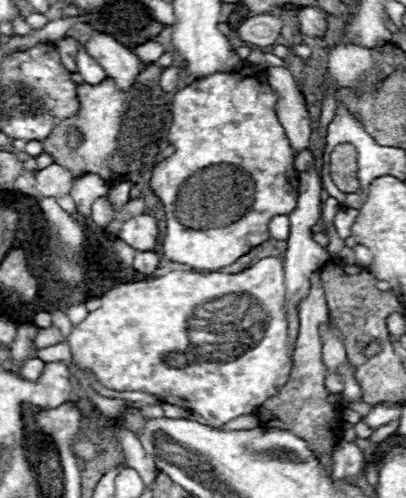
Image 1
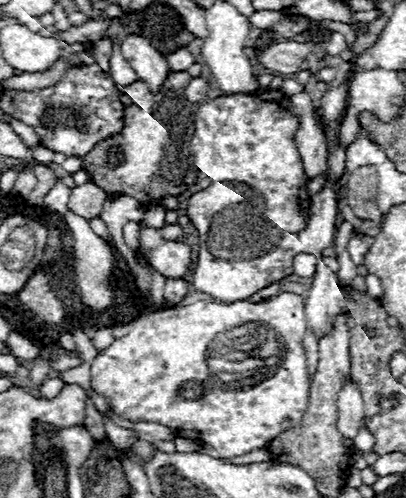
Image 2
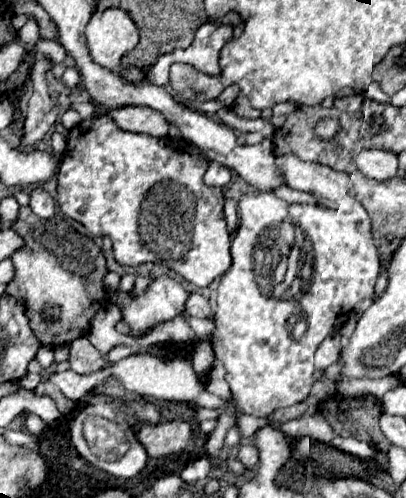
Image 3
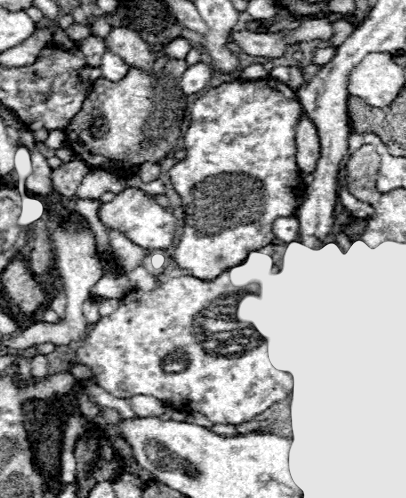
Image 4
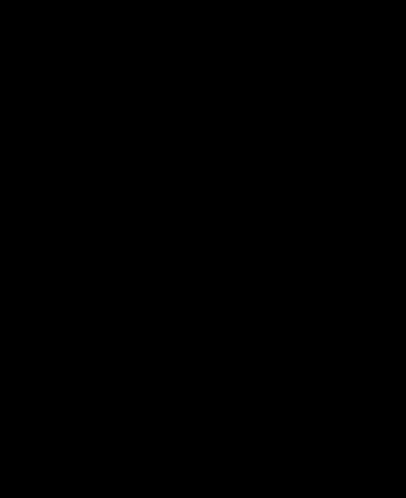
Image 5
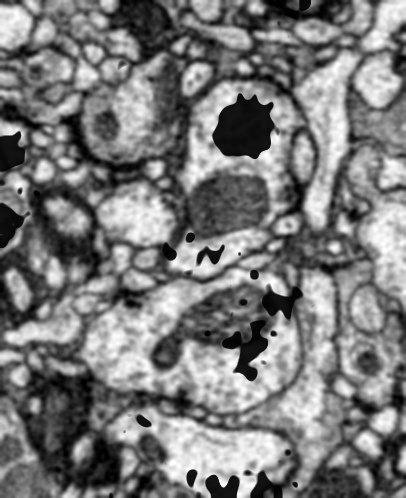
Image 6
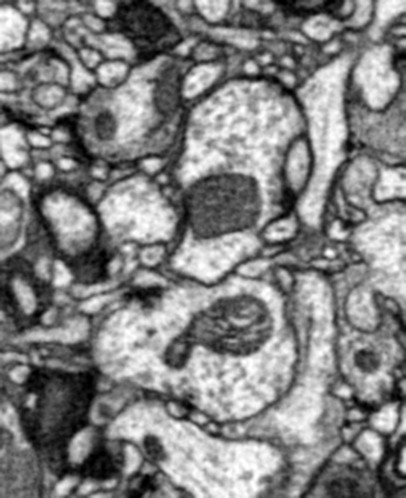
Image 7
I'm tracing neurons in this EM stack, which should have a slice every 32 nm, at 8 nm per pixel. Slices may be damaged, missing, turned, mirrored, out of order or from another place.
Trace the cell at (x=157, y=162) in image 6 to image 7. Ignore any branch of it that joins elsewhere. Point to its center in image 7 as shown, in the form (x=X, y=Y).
(x=152, y=165)

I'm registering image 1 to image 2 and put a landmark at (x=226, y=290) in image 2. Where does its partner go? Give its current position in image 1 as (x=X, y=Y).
(x=201, y=261)

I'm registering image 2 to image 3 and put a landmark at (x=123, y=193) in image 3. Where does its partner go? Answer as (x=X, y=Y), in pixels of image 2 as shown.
(x=237, y=161)

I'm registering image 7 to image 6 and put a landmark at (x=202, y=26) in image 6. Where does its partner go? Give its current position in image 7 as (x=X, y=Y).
(x=208, y=30)

